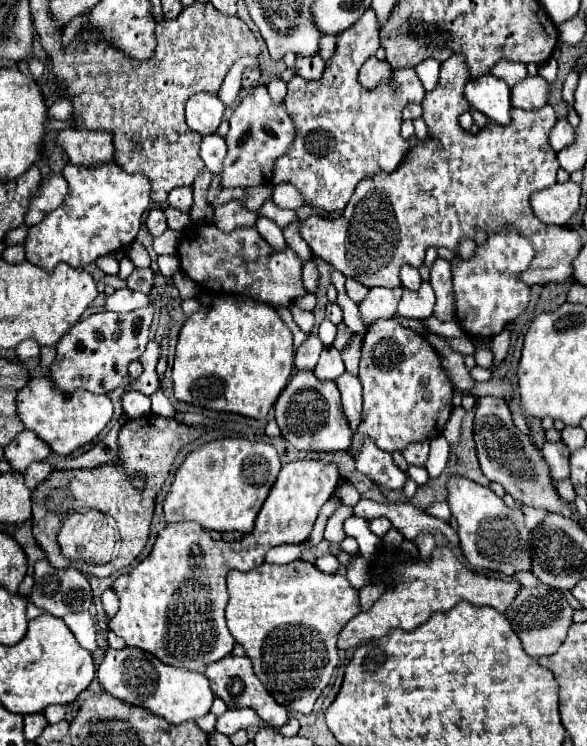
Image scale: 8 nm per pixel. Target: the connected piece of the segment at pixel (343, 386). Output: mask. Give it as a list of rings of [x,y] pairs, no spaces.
[[[345,371],[343,375],[339,375],[335,379],[335,385],[341,391],[341,403],[343,403],[343,411],[345,417],[349,419],[351,429],[355,431],[357,425],[361,423],[361,381],[357,375]]]

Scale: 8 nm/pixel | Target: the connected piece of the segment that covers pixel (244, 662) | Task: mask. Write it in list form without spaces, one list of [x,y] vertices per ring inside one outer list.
[[[229,655],[229,657],[223,657],[223,661],[215,661],[215,665],[207,665],[205,669],[205,675],[209,677],[211,681],[211,689],[213,693],[223,699],[227,703],[229,709],[239,709],[239,707],[251,707],[259,713],[259,717],[263,721],[267,721],[269,725],[285,725],[287,723],[287,709],[283,705],[279,705],[271,695],[269,691],[263,687],[263,683],[257,679],[257,675],[253,673],[253,667],[251,667],[251,661],[249,657],[235,657],[235,655]]]

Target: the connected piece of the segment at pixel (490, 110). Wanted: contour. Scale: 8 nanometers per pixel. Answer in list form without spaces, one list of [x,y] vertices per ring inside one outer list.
[[[481,75],[477,79],[471,79],[465,85],[465,97],[471,107],[479,109],[491,121],[499,125],[511,123],[511,87],[505,81],[493,75]]]

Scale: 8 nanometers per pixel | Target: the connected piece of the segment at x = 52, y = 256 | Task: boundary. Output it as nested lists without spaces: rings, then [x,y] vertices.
[[[67,163],[63,177],[69,181],[71,193],[67,201],[51,211],[39,225],[33,225],[25,241],[27,261],[51,271],[57,263],[65,261],[71,267],[83,267],[97,257],[133,243],[145,211],[151,207],[151,185],[141,175],[129,175],[119,165],[107,163],[95,169],[83,169]]]

